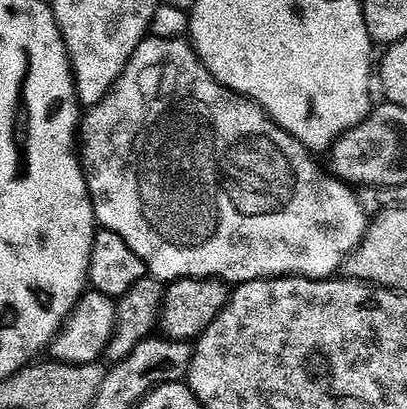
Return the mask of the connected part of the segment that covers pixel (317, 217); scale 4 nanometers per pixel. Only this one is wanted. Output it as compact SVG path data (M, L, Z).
M148 35L137 51L133 51L133 59L129 59L110 95L100 105L88 110L82 118L81 160L83 174L87 176L87 190L91 192L91 202L95 208L96 222L102 228L121 235L121 239L125 239L125 243L129 243L129 247L133 247L135 254L143 260L148 274L164 283L193 277L214 279L238 287L246 281L266 281L288 275L309 277L313 281L331 279L342 270L347 258L363 242L363 236L367 233L369 216L355 194L358 192L352 186L333 179L328 179L322 189L319 186L319 169L315 166L316 158L311 150L296 137L286 133L257 102L222 85L207 70L205 63L201 63L195 48L187 39Z

